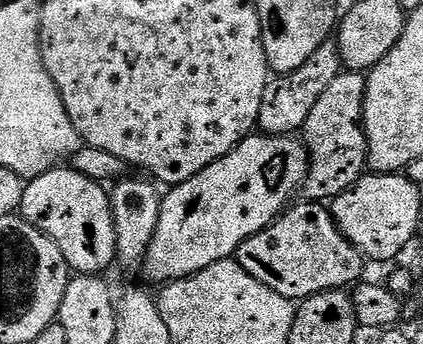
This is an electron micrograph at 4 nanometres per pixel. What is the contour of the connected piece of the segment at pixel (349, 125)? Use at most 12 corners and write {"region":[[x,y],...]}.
{"region":[[344,70],[303,123],[302,195],[327,202],[368,171],[367,78]]}

